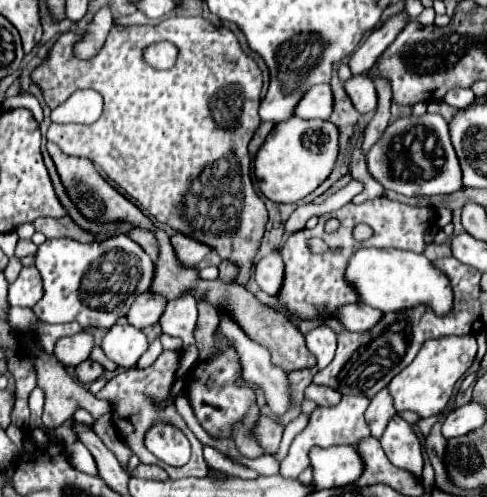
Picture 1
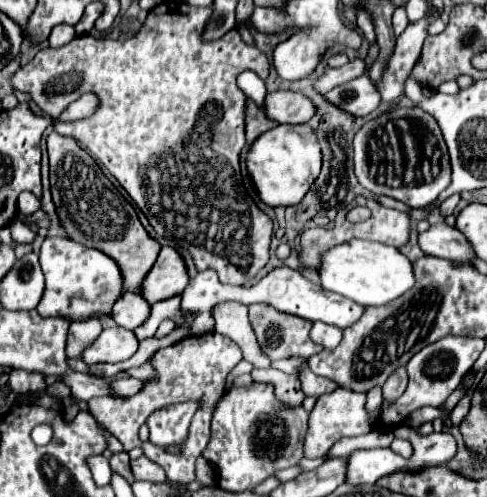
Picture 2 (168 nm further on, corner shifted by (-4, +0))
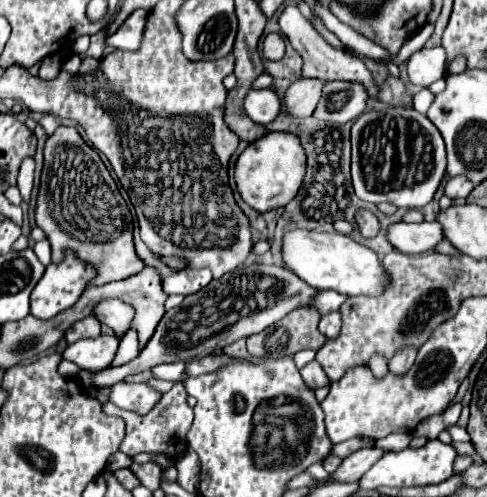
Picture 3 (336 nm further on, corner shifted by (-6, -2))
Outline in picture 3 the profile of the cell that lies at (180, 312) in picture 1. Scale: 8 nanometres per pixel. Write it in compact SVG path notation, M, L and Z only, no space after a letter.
M127 331L125 337L119 343L119 351L115 353L115 359L111 361L111 367L115 365L125 365L131 359L135 359L139 355L139 341L137 341L137 333L135 331Z

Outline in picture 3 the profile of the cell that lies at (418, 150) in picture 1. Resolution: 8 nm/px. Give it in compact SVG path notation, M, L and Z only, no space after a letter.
M387 107L359 115L351 127L351 177L355 195L369 203L391 203L401 209L417 209L427 205L445 175L445 143L437 127L415 109Z

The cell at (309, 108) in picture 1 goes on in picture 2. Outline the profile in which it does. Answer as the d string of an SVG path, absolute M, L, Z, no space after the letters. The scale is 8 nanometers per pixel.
M275 91L265 97L265 115L277 123L307 123L313 113L317 113L317 107L303 93Z

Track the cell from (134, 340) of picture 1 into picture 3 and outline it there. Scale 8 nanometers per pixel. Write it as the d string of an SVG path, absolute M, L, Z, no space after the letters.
M99 335L95 339L79 339L73 345L67 345L63 351L63 359L73 361L81 369L97 371L107 367L115 353L117 353L119 341L115 335Z

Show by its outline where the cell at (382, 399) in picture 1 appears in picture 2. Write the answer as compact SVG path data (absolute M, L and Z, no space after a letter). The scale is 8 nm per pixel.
M401 367L383 385L383 399L389 401L389 403L393 403L397 397L401 397L401 393L405 391L405 387L407 387L407 371L405 371L405 367Z

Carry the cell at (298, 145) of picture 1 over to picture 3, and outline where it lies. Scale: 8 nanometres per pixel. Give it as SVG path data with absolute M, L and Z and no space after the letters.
M267 133L247 145L235 161L235 185L241 199L255 211L265 213L285 207L299 191L305 175L305 151L293 133Z

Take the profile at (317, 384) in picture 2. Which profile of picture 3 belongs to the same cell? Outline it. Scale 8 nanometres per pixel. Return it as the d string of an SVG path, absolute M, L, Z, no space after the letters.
M317 361L307 363L307 365L301 369L301 377L303 377L303 381L307 383L307 387L311 387L311 389L319 389L319 387L331 383L329 377L325 375L325 371L319 367Z

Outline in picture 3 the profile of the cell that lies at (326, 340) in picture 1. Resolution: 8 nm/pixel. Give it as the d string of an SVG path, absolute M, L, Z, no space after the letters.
M331 311L331 315L323 315L321 321L319 321L319 331L329 339L337 337L339 331L341 331L341 315L339 315L339 311Z

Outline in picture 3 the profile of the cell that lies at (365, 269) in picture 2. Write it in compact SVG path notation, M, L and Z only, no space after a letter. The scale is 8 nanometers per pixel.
M293 229L283 235L283 263L295 275L299 275L311 287L321 291L333 289L345 295L381 295L389 283L389 277L377 259L375 251L353 241L349 235L341 233L319 233L307 229Z

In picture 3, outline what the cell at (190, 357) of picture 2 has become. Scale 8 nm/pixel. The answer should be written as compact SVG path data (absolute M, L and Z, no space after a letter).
M175 383L175 387L165 393L161 397L161 401L155 405L155 409L147 415L135 415L133 411L125 411L125 409L119 409L115 407L113 403L105 403L103 405L103 411L107 415L117 415L125 421L125 437L123 437L123 443L119 447L119 451L123 451L125 455L133 457L137 453L165 453L169 457L179 457L187 443L185 443L185 435L191 427L191 421L193 421L193 409L187 405L187 391L181 383Z

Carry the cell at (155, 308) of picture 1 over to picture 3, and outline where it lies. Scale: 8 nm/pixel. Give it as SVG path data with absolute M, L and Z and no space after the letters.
M105 299L93 307L93 317L97 317L99 323L111 327L115 333L125 333L131 323L133 309L119 299Z

